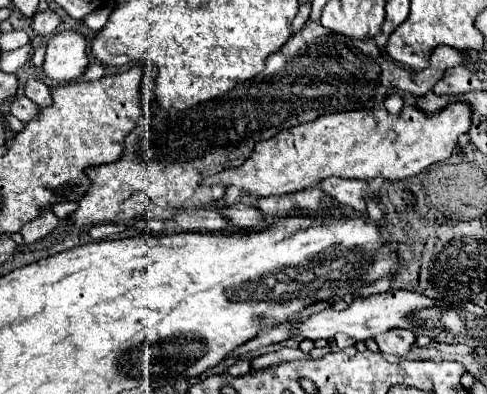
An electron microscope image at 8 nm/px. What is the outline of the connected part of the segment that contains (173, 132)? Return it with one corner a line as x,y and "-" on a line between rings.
307,21
307,25
303,27
303,31
299,31
295,37
291,37
277,53
271,53
265,61
265,69
255,75
253,79
249,81
243,81
239,85
235,85
231,91
223,93
221,97
217,99
211,99
193,109
187,109
187,111
179,111
179,113
171,113
171,111
165,111
161,107
157,107
155,103
145,107
145,117
139,121
139,125
129,133
129,137
125,137
125,145
123,145
123,155
119,161
115,163
107,163
107,165
97,165
97,167
91,167
91,169
85,169
85,175
91,179
91,189
87,189
87,193
83,195
83,199
79,201
79,207
75,213
69,215
69,223
73,223
75,227
85,227
85,225
97,225
97,223
119,223
119,221
127,221
127,219
135,219
135,217
159,217
161,219
161,211
175,211
175,209
189,209
189,207
207,207
207,205
213,205
215,201
219,201
225,193
225,187
203,187
201,181
205,175
211,175
211,173
219,173
221,169
225,167
237,167
237,165
243,165
243,161
253,153
253,145
257,141
263,141
263,139
271,139
273,135
277,135
279,131
285,131
285,129
291,129
295,125
301,125
301,123
309,123
313,119
317,119
319,115
325,115
325,113
337,113
337,111
351,111
351,109
371,109
379,103
385,101
387,95
395,93
397,89
405,91
405,93
413,93
417,97
429,93
433,89
433,85
443,77
443,73
447,73
447,69
453,69
455,65
465,65
465,57
461,55
461,51
453,49
453,47
447,47
447,45
441,45
437,47
433,53
431,53
431,65
423,71
405,71
401,69
399,65
395,65
393,61
387,61
387,59
381,59
381,51
377,49
377,45
373,43
373,39
349,39
349,37
341,37
337,33
331,33
327,29
323,29
323,25
319,23
313,23
313,21

